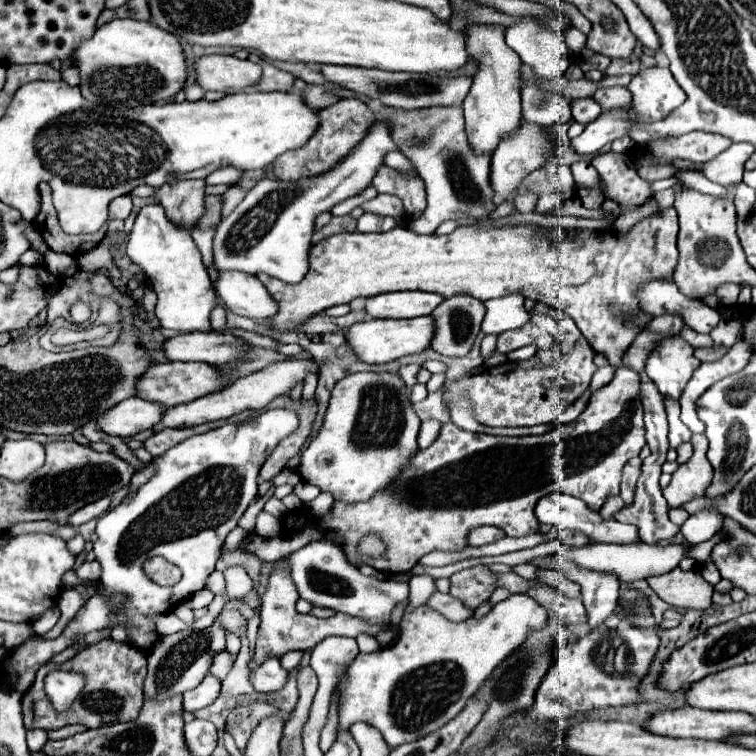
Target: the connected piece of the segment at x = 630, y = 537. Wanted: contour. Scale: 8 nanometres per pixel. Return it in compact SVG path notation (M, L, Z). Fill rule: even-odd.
M553 492L553 494L545 496L545 498L541 498L537 502L537 506L535 506L535 516L537 516L539 522L547 522L551 526L557 526L559 530L579 530L579 532L587 534L595 542L617 542L617 544L641 542L637 526L621 524L621 522L609 520L609 518L601 518L601 514L589 510L583 500L573 498L569 494L563 494L563 492Z

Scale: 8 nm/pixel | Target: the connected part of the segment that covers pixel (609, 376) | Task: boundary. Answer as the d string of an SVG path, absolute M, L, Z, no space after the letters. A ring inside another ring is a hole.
M603 366L603 368L599 368L597 372L595 372L595 376L593 376L593 380L591 380L591 386L589 386L589 390L593 392L593 390L599 390L601 386L607 386L611 380L613 380L613 366Z

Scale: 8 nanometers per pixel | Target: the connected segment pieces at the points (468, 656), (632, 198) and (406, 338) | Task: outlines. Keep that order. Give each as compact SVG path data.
M511 594L507 600L495 604L489 614L463 622L449 622L443 614L437 614L437 610L429 606L405 612L401 618L401 634L393 646L371 654L359 654L349 666L341 684L337 732L345 732L353 722L363 720L383 734L389 748L397 748L439 730L463 710L465 702L481 688L481 684L485 684L499 662L503 662L509 654L513 654L513 650L517 650L517 646L521 646L521 642L525 642L525 638L529 638L529 632L541 630L547 624L547 618L547 610L527 594Z
M597 154L593 166L599 172L599 184L605 192L605 198L621 206L641 206L647 198L653 196L649 182L637 176L637 164L625 154Z
M429 316L413 320L363 320L353 324L345 332L345 340L349 342L353 354L365 364L383 364L397 360L401 356L417 354L429 348L431 338L433 338L433 320Z

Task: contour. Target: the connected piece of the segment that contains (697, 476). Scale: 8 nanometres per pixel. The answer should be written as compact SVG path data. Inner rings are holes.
M693 434L693 456L689 462L681 464L673 472L673 480L667 488L663 488L663 496L669 502L671 508L683 506L685 502L705 496L707 488L711 486L713 478L713 466L707 460L707 438L705 434Z

